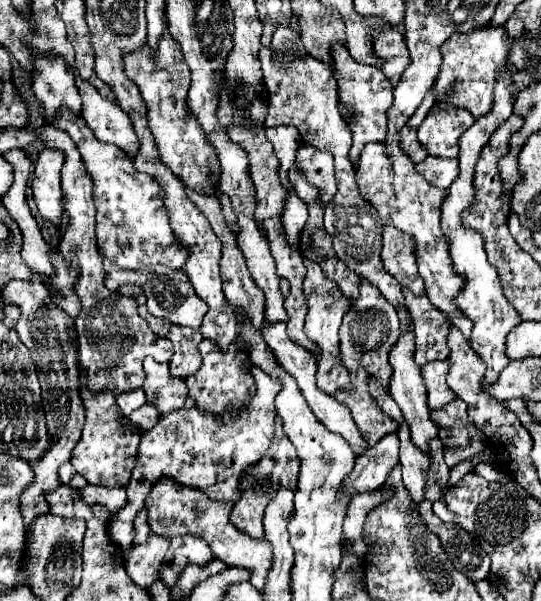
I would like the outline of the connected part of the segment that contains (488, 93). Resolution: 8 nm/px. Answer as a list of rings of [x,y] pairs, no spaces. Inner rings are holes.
[[[483,26],[469,34],[455,34],[443,44],[441,54],[441,72],[433,86],[437,90],[439,100],[447,100],[449,104],[459,104],[461,108],[467,108],[473,118],[485,116],[493,108],[493,88],[497,72],[505,64],[505,58],[509,54],[507,34],[503,32],[503,28]]]

